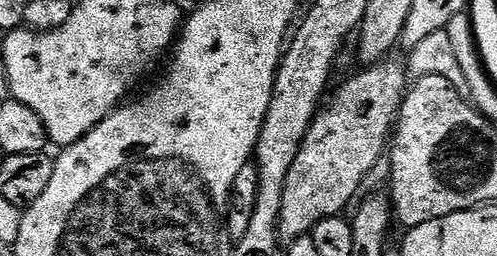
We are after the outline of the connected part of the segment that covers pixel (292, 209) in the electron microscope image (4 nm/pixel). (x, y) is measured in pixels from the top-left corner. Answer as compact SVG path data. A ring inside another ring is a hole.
M390 61L375 62L352 75L334 99L314 115L284 184L282 218L278 221L283 239L305 238L318 222L341 215L342 209L359 197L364 176L381 161L408 89L407 67L401 61Z

